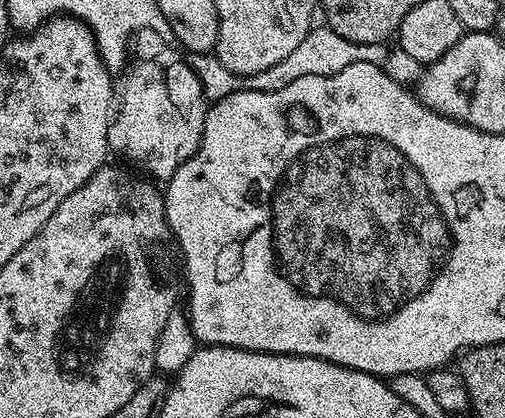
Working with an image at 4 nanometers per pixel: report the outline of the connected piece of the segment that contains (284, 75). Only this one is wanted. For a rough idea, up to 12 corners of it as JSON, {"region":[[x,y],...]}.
{"region":[[315,26],[281,62],[252,76],[214,54],[189,63],[214,102],[234,92],[276,92],[353,62],[388,63],[386,43],[349,42]]}

